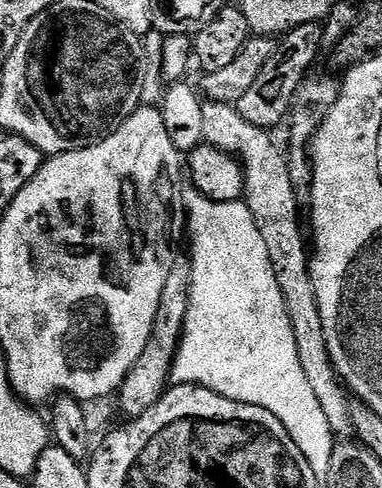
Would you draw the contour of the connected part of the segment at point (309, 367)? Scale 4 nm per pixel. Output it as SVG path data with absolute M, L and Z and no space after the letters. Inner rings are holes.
M205 100L203 110L203 132L204 143L215 146L224 152L230 152L241 161L241 169L245 171L245 195L243 202L251 210L251 218L259 226L263 234L263 242L267 246L267 258L271 258L271 270L275 270L273 280L279 282L279 290L283 294L283 302L287 314L291 318L291 330L295 334L295 350L299 350L299 366L303 366L303 375L311 386L323 415L327 417L327 426L331 426L334 437L349 438L354 435L353 419L349 413L350 393L340 376L337 375L335 366L331 362L331 354L327 350L327 334L323 334L323 318L319 314L319 302L315 298L315 286L309 273L309 257L311 255L310 245L307 243L307 232L301 229L303 224L303 212L297 209L299 197L294 187L291 186L291 172L286 153L272 140L270 133L259 126L251 126L243 116L237 112L236 107L231 104L220 104L214 100Z

